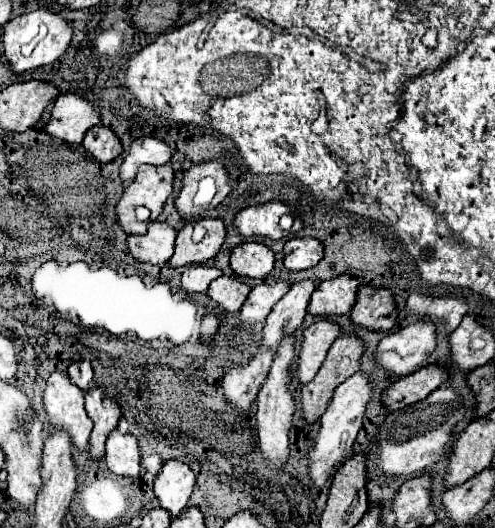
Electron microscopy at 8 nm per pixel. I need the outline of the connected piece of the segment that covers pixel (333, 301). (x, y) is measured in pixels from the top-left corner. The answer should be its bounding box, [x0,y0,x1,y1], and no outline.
[307,276,361,316]

